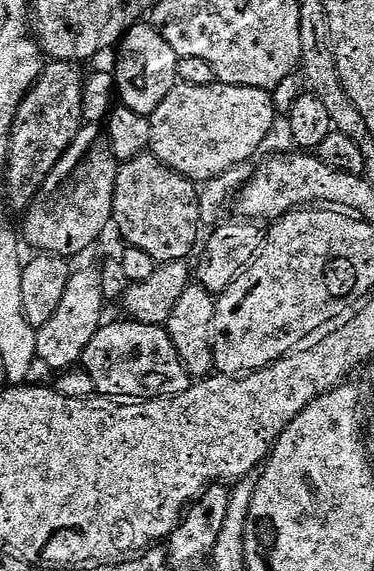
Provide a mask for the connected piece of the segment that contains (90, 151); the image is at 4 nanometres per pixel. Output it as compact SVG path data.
M83 126L75 141L67 149L62 160L52 169L52 173L38 190L34 202L30 204L28 218L30 231L39 243L41 250L46 253L77 253L83 251L93 239L107 230L114 213L114 182L118 176L119 164L114 158L114 150L110 147L110 140L105 134L97 135L95 128Z

